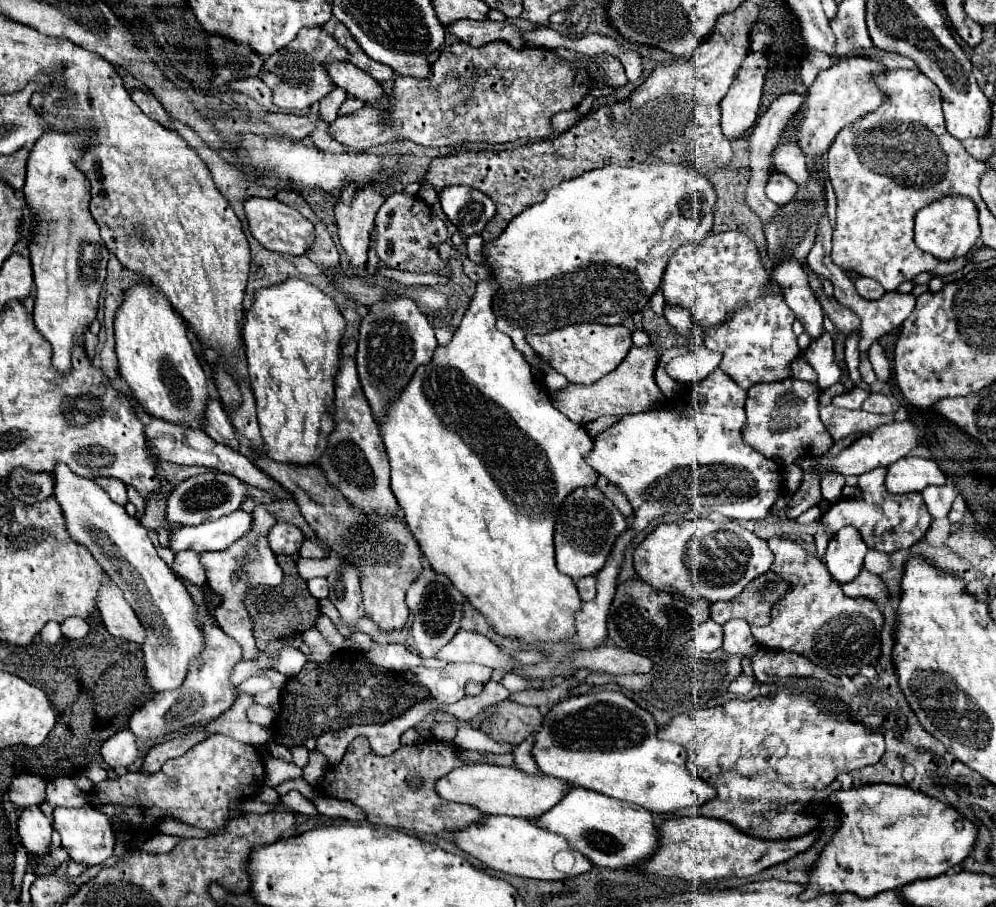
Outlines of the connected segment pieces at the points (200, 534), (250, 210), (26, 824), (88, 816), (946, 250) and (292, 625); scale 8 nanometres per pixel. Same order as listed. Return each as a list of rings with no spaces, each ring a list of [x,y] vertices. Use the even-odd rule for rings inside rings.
[[[237,511],[217,521],[207,521],[195,527],[181,527],[173,531],[169,537],[169,549],[173,553],[183,549],[193,549],[199,553],[223,551],[231,543],[247,535],[249,527],[253,527],[253,515]]]
[[[251,197],[251,199],[245,201],[245,213],[247,213],[251,235],[269,251],[275,251],[275,253],[281,253],[281,255],[293,255],[293,257],[305,255],[315,241],[313,223],[285,203],[279,203],[275,199]]]
[[[29,807],[21,811],[17,825],[19,825],[17,827],[19,839],[21,843],[25,841],[29,857],[35,857],[37,865],[45,863],[51,853],[51,831],[53,831],[47,817],[41,813],[39,807]]]
[[[87,807],[87,809],[55,809],[53,811],[55,829],[61,835],[61,845],[67,849],[69,857],[79,863],[87,865],[99,865],[107,861],[113,855],[115,847],[115,833],[109,817],[105,817],[99,809]]]
[[[941,197],[939,201],[923,207],[915,215],[915,243],[919,249],[935,255],[937,259],[953,259],[965,255],[979,239],[977,207],[969,197]]]
[[[277,555],[277,563],[283,569],[283,583],[277,587],[257,585],[249,589],[245,597],[245,607],[247,607],[249,617],[253,619],[253,635],[255,635],[259,651],[265,649],[269,641],[301,635],[303,631],[315,625],[315,619],[319,615],[319,601],[309,593],[307,583],[299,577],[295,561],[289,555]]]

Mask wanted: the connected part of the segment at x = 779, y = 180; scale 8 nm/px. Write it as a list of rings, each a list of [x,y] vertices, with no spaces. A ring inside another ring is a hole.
[[[779,175],[773,177],[771,183],[767,183],[767,197],[777,203],[777,205],[785,205],[785,203],[793,203],[793,199],[797,199],[798,186],[791,181],[787,175]]]

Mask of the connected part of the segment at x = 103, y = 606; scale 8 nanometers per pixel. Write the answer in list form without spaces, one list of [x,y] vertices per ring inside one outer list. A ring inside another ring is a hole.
[[[103,579],[95,605],[97,605],[97,609],[103,617],[103,623],[105,623],[107,631],[113,637],[135,641],[139,645],[143,643],[145,629],[139,623],[135,611],[125,601],[123,591],[111,579]]]

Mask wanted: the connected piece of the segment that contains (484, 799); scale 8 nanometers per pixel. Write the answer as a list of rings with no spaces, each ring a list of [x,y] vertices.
[[[463,765],[437,781],[437,793],[441,793],[441,797],[445,797],[447,801],[473,805],[487,815],[513,815],[531,821],[555,807],[573,787],[575,785],[557,777],[549,777],[543,773],[529,775],[521,773],[517,767],[499,765]]]

